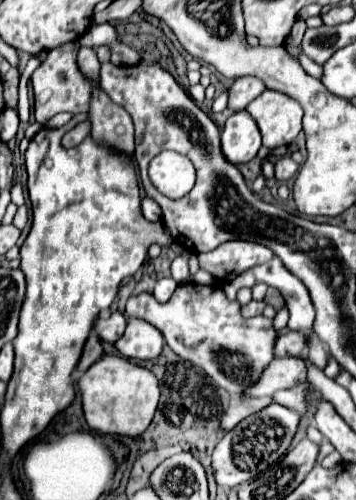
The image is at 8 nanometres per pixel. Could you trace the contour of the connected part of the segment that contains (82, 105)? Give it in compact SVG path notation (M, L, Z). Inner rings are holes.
M74 41L74 43L66 43L62 47L50 49L48 57L40 65L40 69L36 69L32 73L32 87L34 87L34 97L36 97L34 115L40 125L44 125L50 117L54 117L56 113L62 113L62 111L88 113L90 97L92 97L92 83L80 73L78 65L76 65L78 47L80 47L80 43Z

